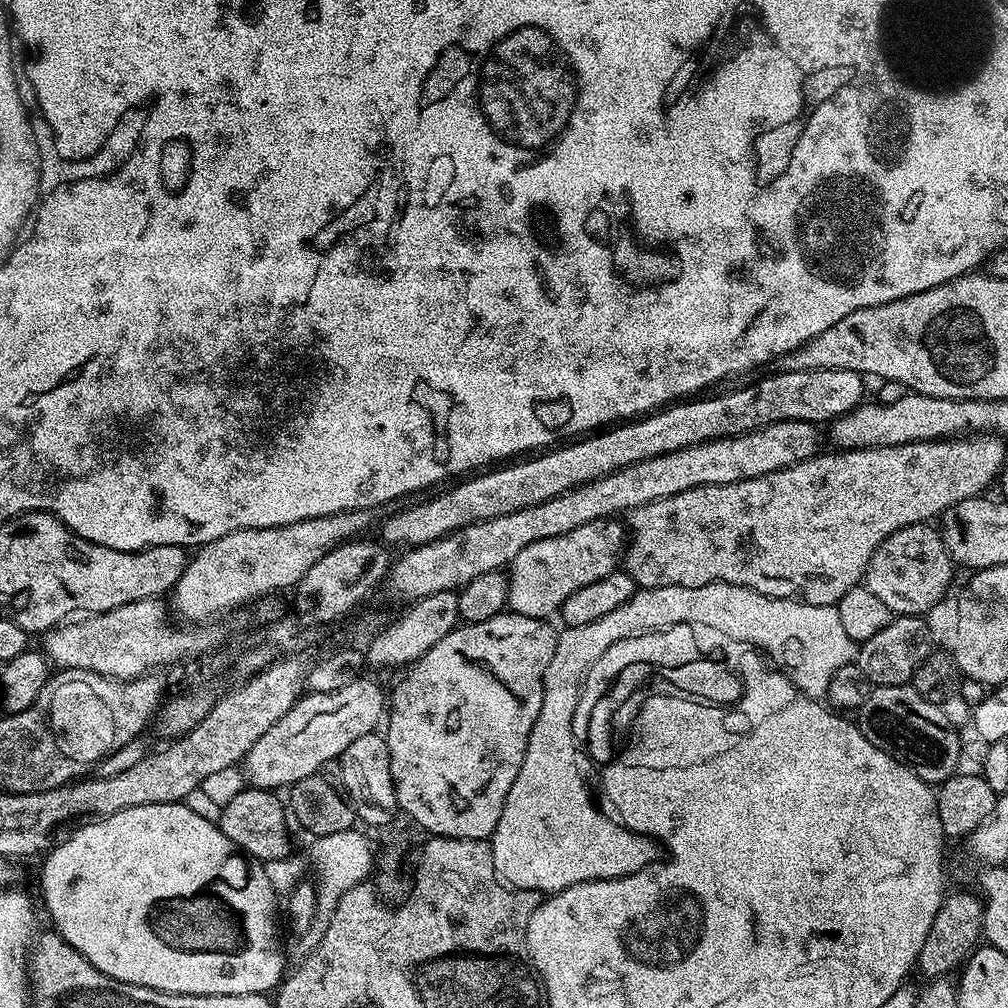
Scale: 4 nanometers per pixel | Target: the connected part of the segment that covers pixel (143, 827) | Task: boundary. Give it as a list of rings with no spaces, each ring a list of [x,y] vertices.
[[[187,803],[159,804],[158,806],[134,806],[113,816],[102,816],[91,822],[81,823],[81,828],[73,827],[64,841],[57,843],[43,857],[44,869],[40,872],[40,892],[48,907],[51,927],[57,936],[63,938],[78,954],[90,962],[102,974],[118,982],[134,986],[146,986],[170,994],[187,996],[229,996],[230,994],[268,994],[281,983],[284,972],[284,952],[280,949],[280,936],[276,933],[277,889],[268,877],[267,867],[243,854],[233,846],[230,838],[222,834],[215,823],[212,824],[200,812],[187,808]]]

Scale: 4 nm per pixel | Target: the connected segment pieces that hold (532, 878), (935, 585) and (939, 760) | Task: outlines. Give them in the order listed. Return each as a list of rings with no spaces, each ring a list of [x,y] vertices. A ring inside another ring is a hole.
[[[707,584],[693,588],[686,586],[640,588],[626,602],[622,602],[618,610],[610,610],[610,614],[598,618],[598,622],[589,622],[587,626],[564,628],[556,637],[554,658],[550,658],[550,666],[546,666],[542,686],[542,710],[538,710],[538,718],[534,718],[526,754],[522,758],[522,770],[518,770],[518,778],[514,778],[514,786],[510,786],[510,794],[506,794],[506,802],[502,806],[502,818],[498,818],[498,826],[490,837],[496,874],[505,884],[514,888],[525,888],[527,892],[551,894],[587,880],[613,880],[619,876],[638,874],[638,870],[658,859],[657,845],[651,839],[639,836],[637,832],[631,832],[623,823],[616,821],[615,824],[610,817],[603,816],[592,805],[583,778],[576,776],[580,770],[580,764],[576,761],[578,745],[576,740],[566,740],[564,724],[574,722],[574,714],[578,710],[578,698],[582,694],[588,667],[598,658],[602,658],[602,654],[606,654],[610,646],[623,645],[631,641],[633,636],[656,632],[665,628],[672,620],[685,620],[685,618],[714,622],[716,627],[730,630],[733,635],[755,638],[759,644],[765,644],[760,652],[773,660],[771,663],[787,676],[788,681],[803,696],[827,697],[830,678],[834,678],[834,670],[842,670],[842,666],[853,663],[857,659],[858,645],[850,638],[850,634],[846,634],[835,606],[810,604],[799,598],[767,596],[758,594],[746,586],[733,584]]]
[[[931,523],[911,524],[890,534],[882,546],[874,550],[862,584],[896,616],[923,617],[951,586],[952,568],[954,561],[944,549],[939,531]]]
[[[886,685],[873,687],[870,698],[858,710],[858,727],[866,739],[878,750],[902,762],[918,778],[939,786],[957,771],[960,764],[960,740],[957,729],[939,704],[922,698],[912,687]]]

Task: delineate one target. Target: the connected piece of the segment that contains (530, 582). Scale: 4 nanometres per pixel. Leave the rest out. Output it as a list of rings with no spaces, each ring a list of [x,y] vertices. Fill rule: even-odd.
[[[619,519],[596,520],[570,534],[530,542],[506,569],[508,608],[526,618],[548,620],[560,611],[562,602],[582,586],[598,582],[617,571],[626,547],[626,528]]]

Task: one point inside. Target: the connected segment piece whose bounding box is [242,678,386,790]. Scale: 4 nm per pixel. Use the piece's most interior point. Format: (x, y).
(315, 732)

